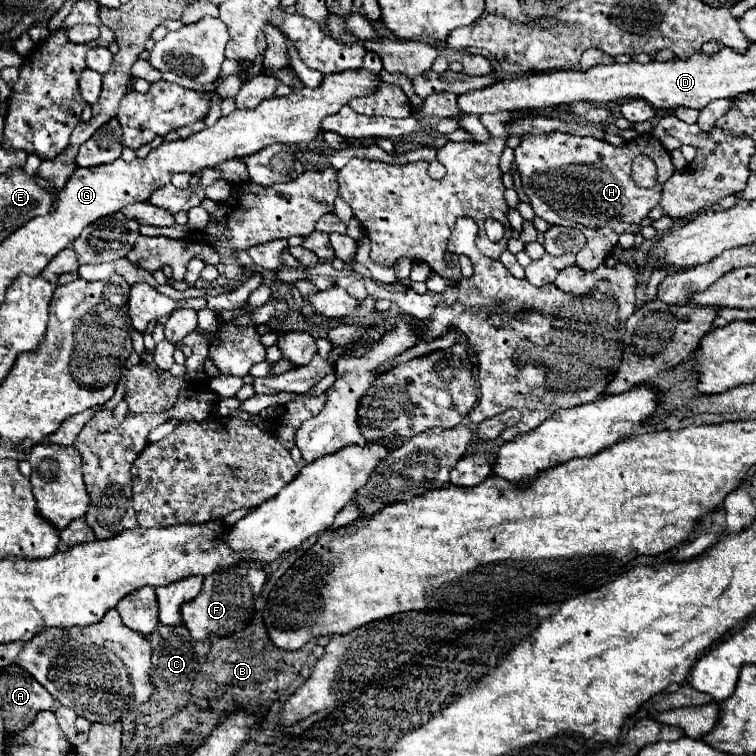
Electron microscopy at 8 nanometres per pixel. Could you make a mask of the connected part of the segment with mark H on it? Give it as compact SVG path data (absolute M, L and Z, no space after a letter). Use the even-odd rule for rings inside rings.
M550 132L540 136L524 134L520 138L520 144L514 148L514 156L516 156L516 168L522 176L522 188L530 198L530 206L534 208L534 214L546 220L548 224L578 228L586 236L586 246L576 256L576 264L584 270L598 268L606 260L606 256L610 256L622 232L632 232L632 234L640 232L640 222L660 202L662 186L674 174L674 164L670 160L668 150L652 134L640 134L634 138L634 142L628 142L624 146L612 146L606 140L582 138L564 132ZM638 154L648 154L658 166L658 184L654 188L640 188L630 178L630 164Z

